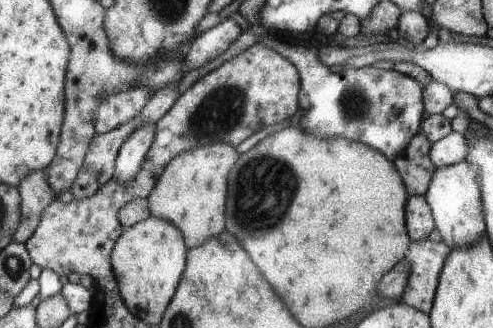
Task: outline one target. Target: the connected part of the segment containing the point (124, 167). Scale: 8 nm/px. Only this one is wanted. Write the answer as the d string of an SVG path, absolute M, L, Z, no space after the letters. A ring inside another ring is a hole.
M142 122L129 136L126 136L120 144L120 153L117 157L117 166L113 178L120 183L129 182L138 171L146 151L151 146L155 124Z

